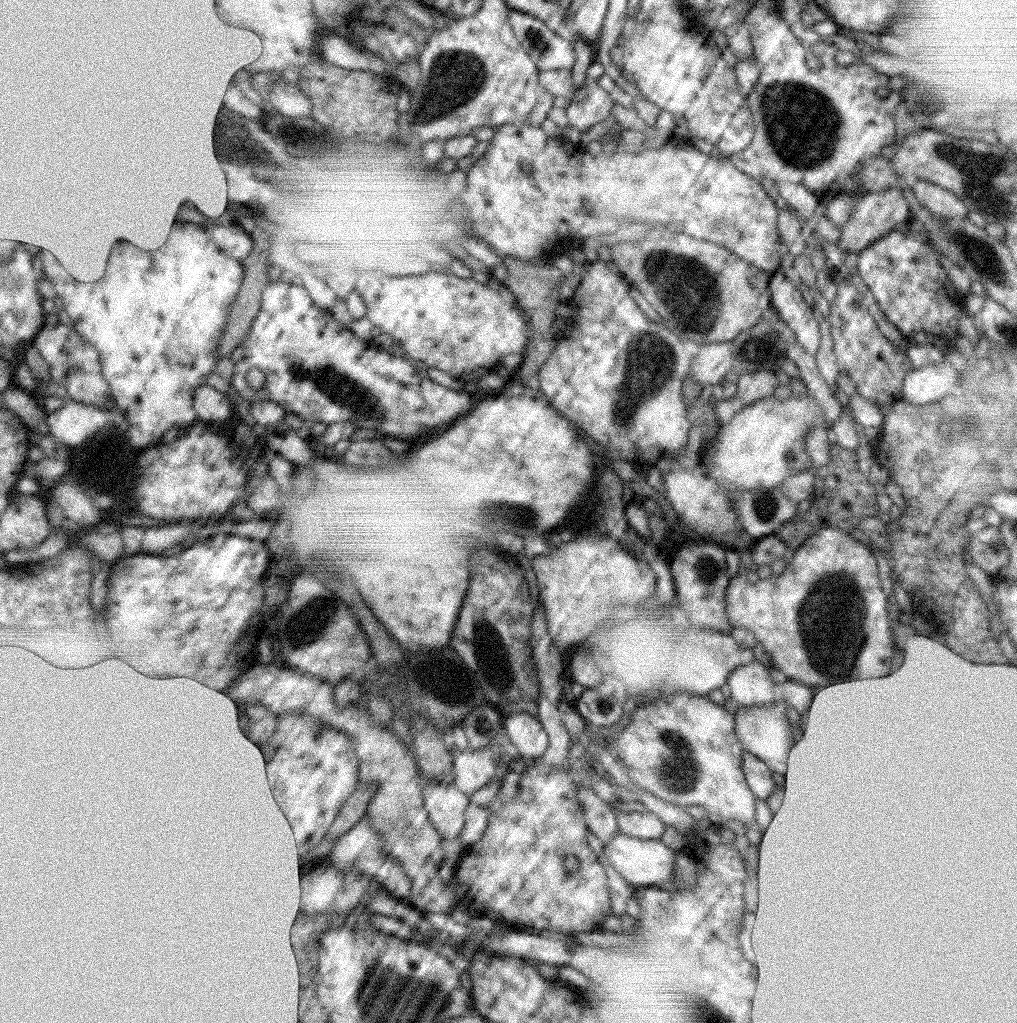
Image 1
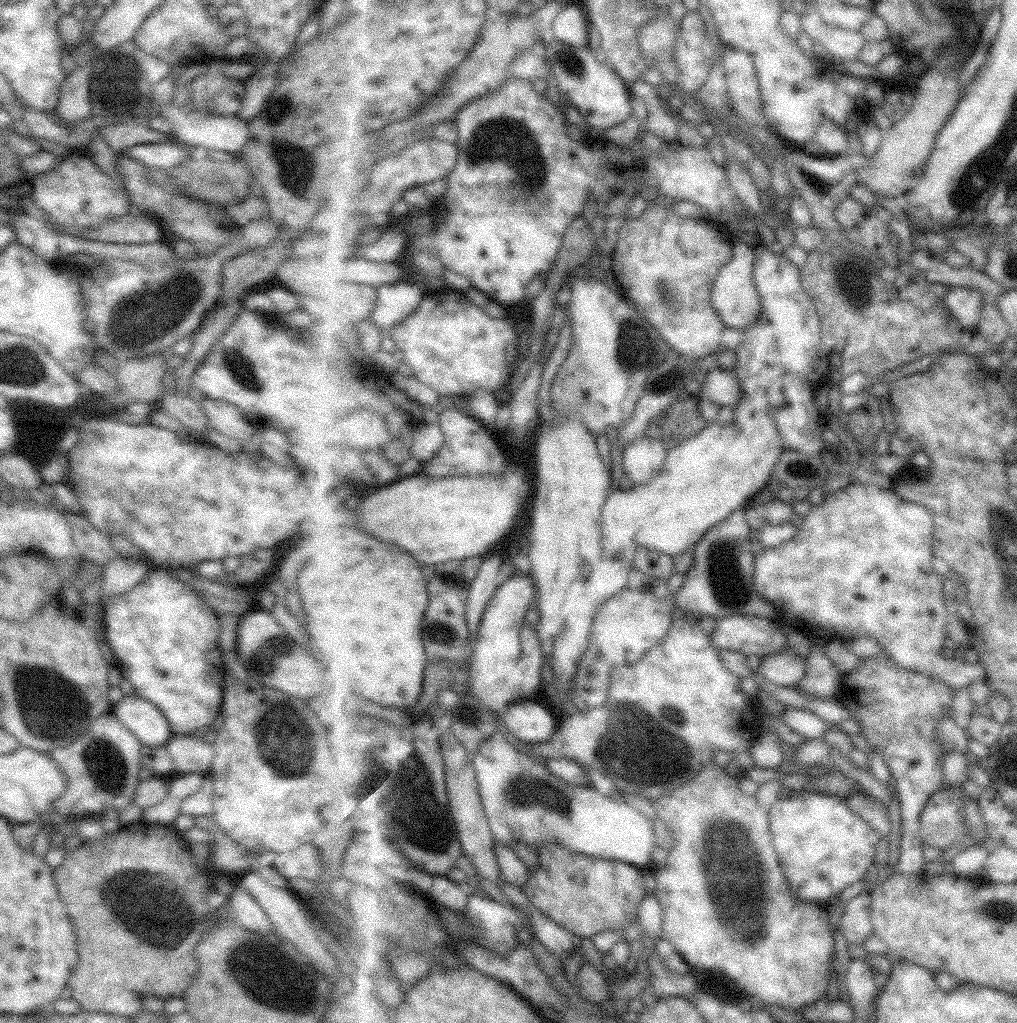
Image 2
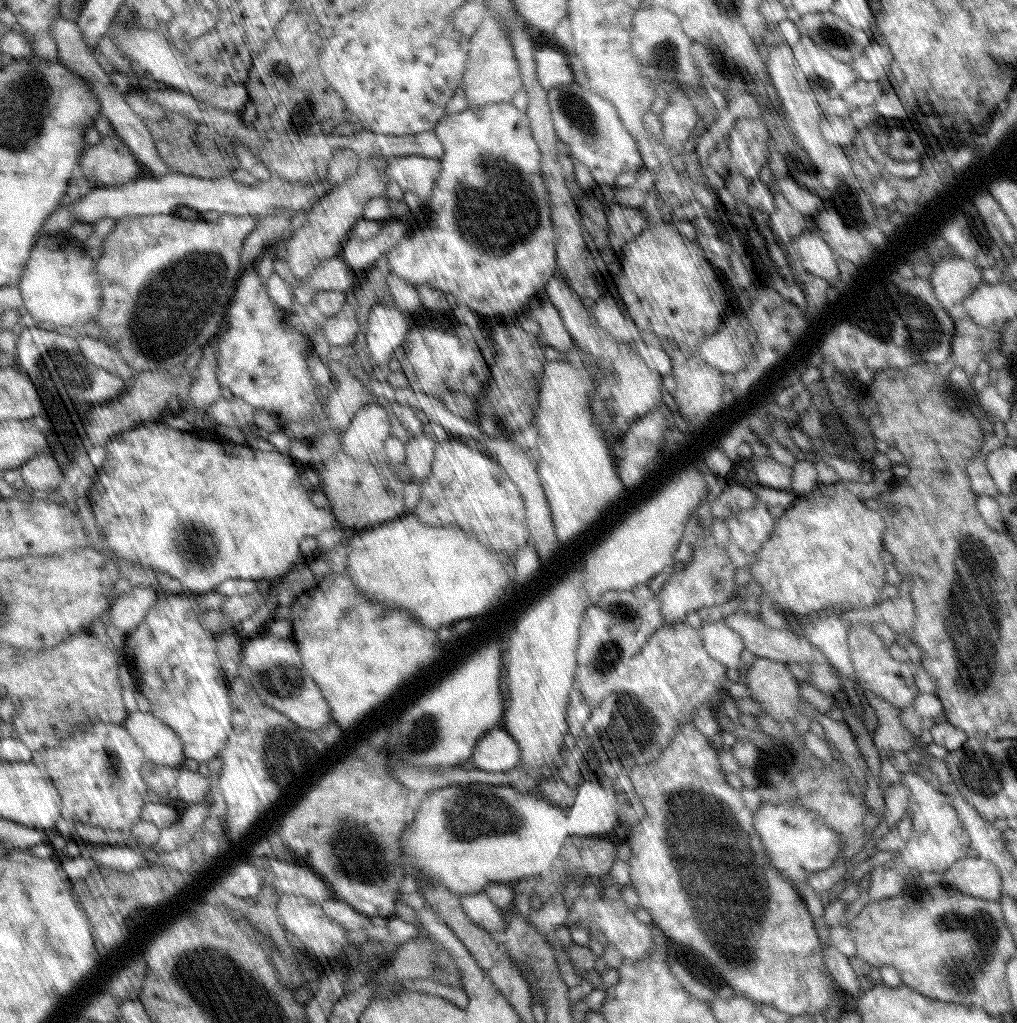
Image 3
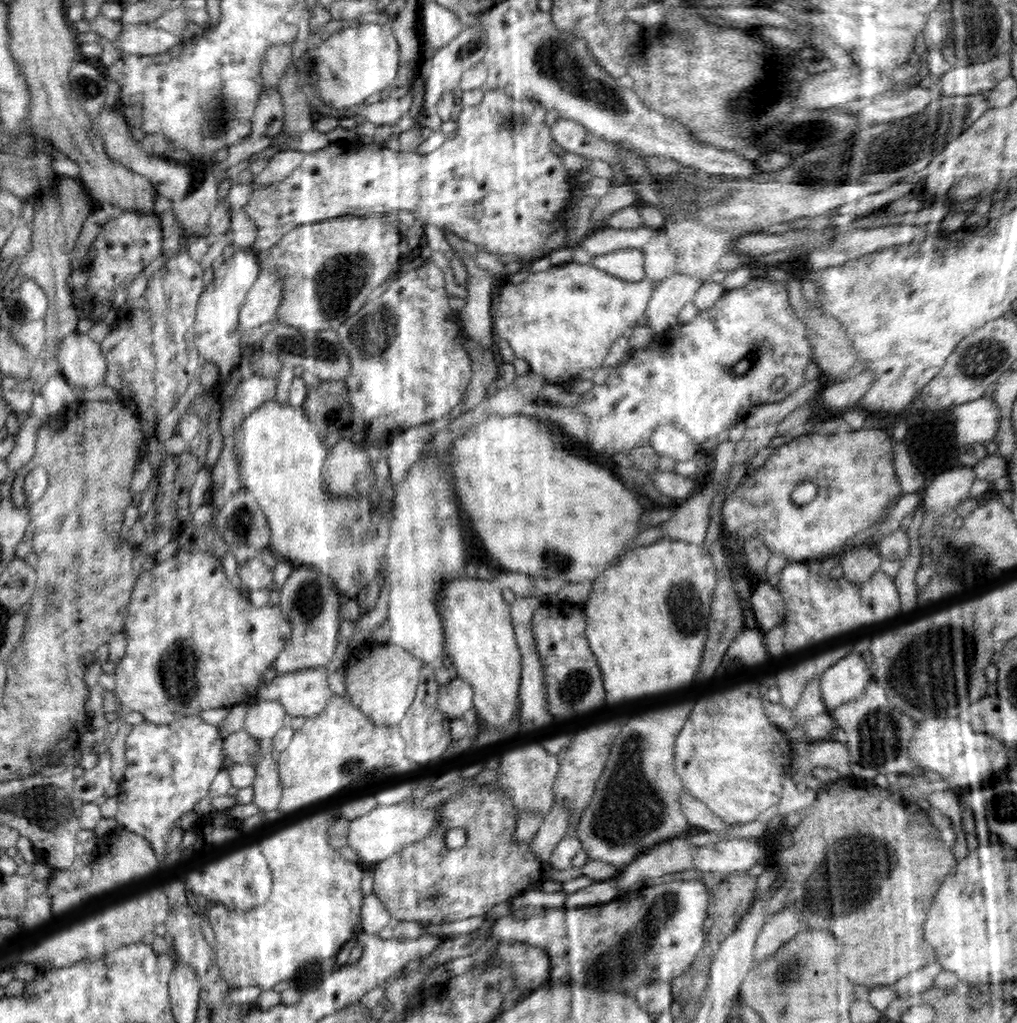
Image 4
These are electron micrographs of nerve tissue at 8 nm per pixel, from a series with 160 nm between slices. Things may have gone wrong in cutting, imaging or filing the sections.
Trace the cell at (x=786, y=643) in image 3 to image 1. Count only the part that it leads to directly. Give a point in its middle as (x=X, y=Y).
(x=702, y=660)

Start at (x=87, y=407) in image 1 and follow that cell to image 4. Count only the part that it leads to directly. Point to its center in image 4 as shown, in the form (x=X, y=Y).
(x=974, y=421)

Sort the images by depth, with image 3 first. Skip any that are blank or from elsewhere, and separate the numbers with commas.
3, 2, 4, 1

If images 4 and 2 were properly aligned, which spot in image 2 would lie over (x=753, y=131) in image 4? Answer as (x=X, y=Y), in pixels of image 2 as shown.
(x=285, y=185)

